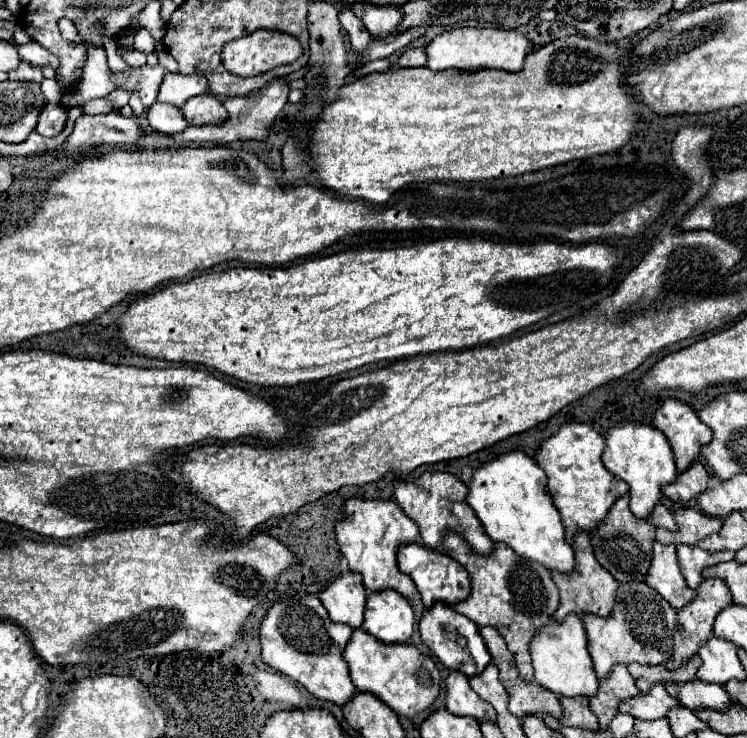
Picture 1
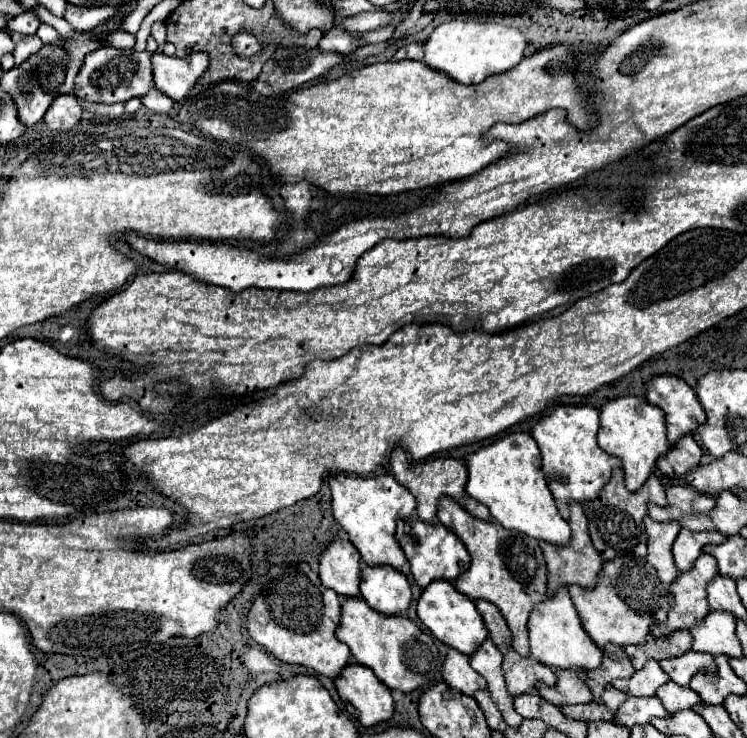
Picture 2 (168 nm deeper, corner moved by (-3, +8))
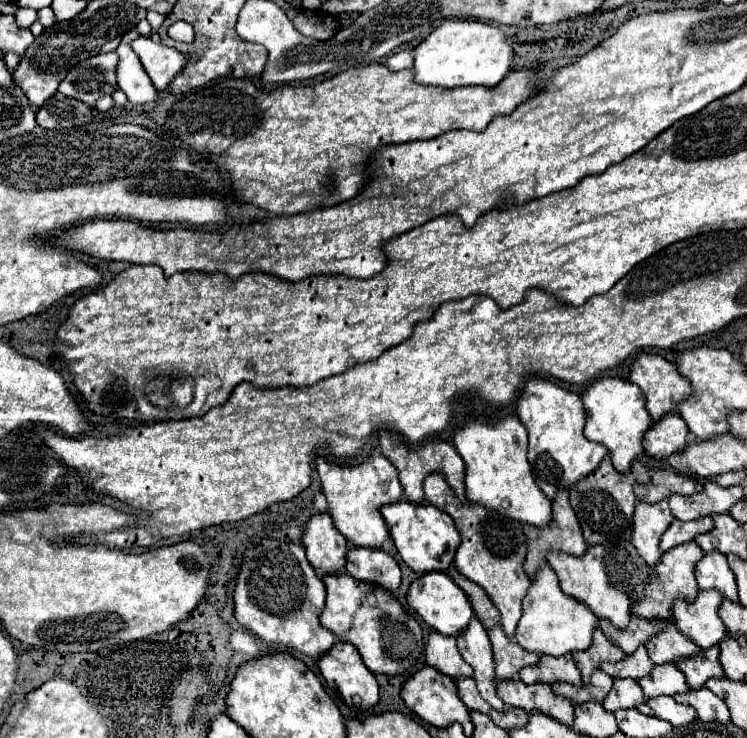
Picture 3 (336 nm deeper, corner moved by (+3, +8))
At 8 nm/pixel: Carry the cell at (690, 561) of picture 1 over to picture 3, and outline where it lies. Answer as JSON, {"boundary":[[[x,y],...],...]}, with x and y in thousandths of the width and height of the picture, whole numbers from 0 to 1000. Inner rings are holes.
{"boundary":[[[945,699],[945,702],[934,702],[934,705],[926,705],[926,707],[910,707],[910,705],[902,705],[897,710],[897,715],[886,724],[884,729],[884,743],[886,748],[894,748],[916,734],[924,734],[929,732],[934,724],[942,724],[942,721],[950,721],[953,718],[953,702]]]}

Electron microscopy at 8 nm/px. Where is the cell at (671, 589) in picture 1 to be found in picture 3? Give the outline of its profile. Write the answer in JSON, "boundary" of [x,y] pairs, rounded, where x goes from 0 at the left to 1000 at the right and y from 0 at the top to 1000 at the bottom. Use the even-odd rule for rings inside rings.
{"boundary":[[[886,678],[884,683],[851,683],[849,694],[849,718],[846,718],[846,737],[851,740],[854,751],[865,759],[870,770],[876,770],[884,756],[884,726],[894,718],[902,699],[894,688],[894,680]]]}

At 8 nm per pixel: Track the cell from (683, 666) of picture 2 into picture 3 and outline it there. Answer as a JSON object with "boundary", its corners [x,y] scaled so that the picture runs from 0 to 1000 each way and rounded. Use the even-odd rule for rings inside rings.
{"boundary":[[[900,843],[889,856],[876,862],[865,873],[865,878],[867,878],[867,886],[876,900],[894,900],[894,897],[902,900],[908,894],[932,889],[932,881],[937,881],[932,873],[918,867],[918,862],[913,862]]]}

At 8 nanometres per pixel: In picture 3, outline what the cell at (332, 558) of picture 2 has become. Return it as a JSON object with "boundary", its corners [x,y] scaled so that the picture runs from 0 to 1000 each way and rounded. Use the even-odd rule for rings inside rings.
{"boundary":[[[423,696],[407,713],[404,737],[426,778],[455,778],[463,764],[466,732],[447,715],[442,696]]]}

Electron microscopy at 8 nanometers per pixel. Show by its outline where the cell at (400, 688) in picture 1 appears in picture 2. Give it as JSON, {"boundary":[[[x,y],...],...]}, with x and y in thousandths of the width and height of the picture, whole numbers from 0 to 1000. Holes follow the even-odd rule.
{"boundary":[[[482,808],[461,810],[450,864],[466,873],[479,900],[498,905],[501,913],[527,935],[552,938],[562,932],[576,921],[576,916],[565,913],[584,913],[589,900],[586,878],[573,856],[562,854],[546,835],[511,835],[511,829],[501,829],[501,824],[495,824]]]}

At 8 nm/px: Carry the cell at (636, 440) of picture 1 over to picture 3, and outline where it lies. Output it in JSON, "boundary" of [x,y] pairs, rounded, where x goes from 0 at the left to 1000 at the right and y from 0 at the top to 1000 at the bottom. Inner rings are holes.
{"boundary":[[[801,512],[779,537],[784,553],[784,580],[782,591],[793,599],[803,599],[814,607],[822,634],[835,642],[843,637],[846,626],[862,615],[859,593],[865,583],[873,580],[873,566],[865,556],[865,537],[859,528],[830,512]]]}

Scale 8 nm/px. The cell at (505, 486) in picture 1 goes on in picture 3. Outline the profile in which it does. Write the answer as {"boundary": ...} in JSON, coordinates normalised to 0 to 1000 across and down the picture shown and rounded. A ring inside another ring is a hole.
{"boundary":[[[677,564],[669,569],[624,569],[621,580],[608,588],[608,604],[613,615],[618,618],[624,629],[624,675],[629,680],[645,683],[653,691],[661,691],[667,696],[675,696],[685,705],[693,705],[699,710],[710,710],[718,715],[731,715],[739,705],[739,683],[736,678],[723,667],[723,661],[715,653],[704,612],[707,612],[707,591],[701,575],[691,564]]]}

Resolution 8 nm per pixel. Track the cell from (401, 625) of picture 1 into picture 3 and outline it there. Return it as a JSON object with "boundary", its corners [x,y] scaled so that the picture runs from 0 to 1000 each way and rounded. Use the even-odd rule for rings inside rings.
{"boundary":[[[469,743],[463,753],[463,775],[482,789],[503,791],[525,805],[535,797],[535,767],[525,753],[498,743]]]}

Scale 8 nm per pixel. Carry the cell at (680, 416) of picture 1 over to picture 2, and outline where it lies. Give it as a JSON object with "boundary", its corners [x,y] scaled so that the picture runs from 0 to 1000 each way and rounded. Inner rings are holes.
{"boundary":[[[878,507],[867,518],[865,542],[889,556],[892,591],[905,602],[910,591],[926,588],[945,570],[945,562],[932,531],[908,509]]]}

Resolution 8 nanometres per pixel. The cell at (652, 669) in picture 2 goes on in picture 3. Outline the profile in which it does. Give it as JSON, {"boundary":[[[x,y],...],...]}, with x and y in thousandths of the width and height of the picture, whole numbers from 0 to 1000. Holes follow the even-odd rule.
{"boundary":[[[857,875],[849,886],[838,889],[833,897],[825,897],[825,900],[803,900],[803,908],[817,913],[819,919],[846,919],[846,921],[859,921],[862,916],[867,916],[867,911],[873,911],[876,900],[865,883],[862,875]]]}

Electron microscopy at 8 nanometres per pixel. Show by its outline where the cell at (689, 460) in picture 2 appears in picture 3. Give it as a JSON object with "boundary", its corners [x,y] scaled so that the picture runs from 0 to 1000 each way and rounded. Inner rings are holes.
{"boundary":[[[889,564],[889,569],[876,572],[862,591],[862,610],[878,623],[892,623],[894,618],[916,610],[921,580],[916,569],[902,564]]]}

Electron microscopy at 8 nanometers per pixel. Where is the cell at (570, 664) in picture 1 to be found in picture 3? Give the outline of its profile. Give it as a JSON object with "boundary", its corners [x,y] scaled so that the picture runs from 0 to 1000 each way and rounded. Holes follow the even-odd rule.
{"boundary":[[[728,764],[720,780],[712,786],[707,805],[699,816],[699,837],[691,851],[691,870],[718,886],[736,886],[736,889],[758,889],[766,883],[782,883],[793,873],[793,856],[801,851],[801,840],[782,818],[758,808],[747,794],[747,780],[742,772]]]}

